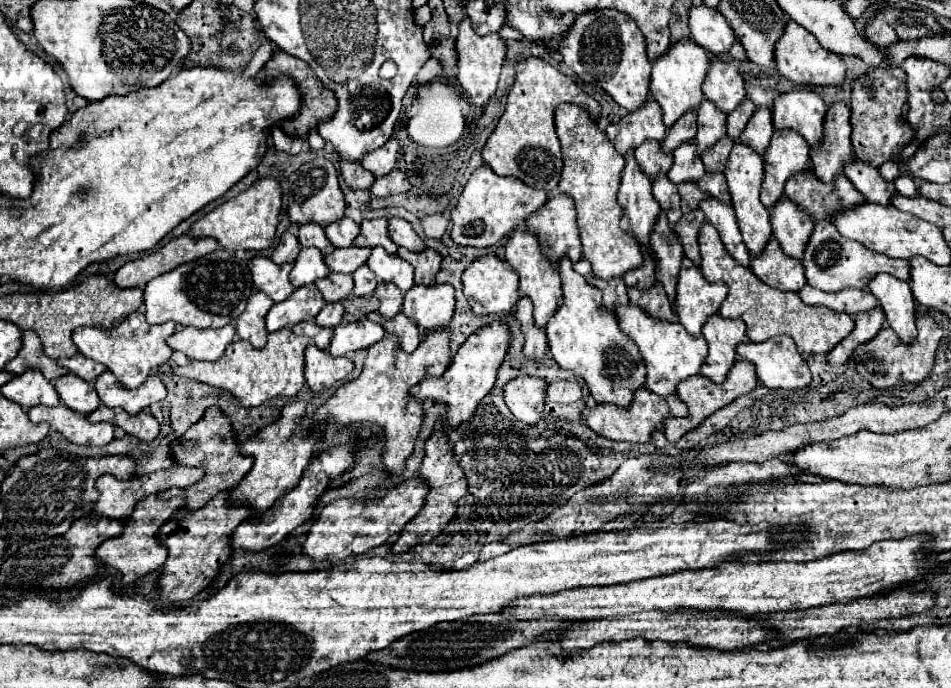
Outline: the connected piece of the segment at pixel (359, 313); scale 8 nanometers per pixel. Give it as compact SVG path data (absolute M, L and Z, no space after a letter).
M350 295L342 301L346 313L344 313L344 323L350 321L358 321L362 317L366 317L370 311L376 311L380 307L380 301L376 297L356 297Z

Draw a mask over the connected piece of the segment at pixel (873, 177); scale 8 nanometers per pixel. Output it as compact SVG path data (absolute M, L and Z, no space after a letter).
M856 157L854 161L850 161L850 165L846 165L844 175L866 197L866 201L872 201L878 205L890 205L890 195L896 193L894 183L882 179L880 171L874 169L874 165L862 165L862 161L858 161Z

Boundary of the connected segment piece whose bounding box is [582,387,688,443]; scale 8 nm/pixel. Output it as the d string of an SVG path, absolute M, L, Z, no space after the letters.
M646 387L638 389L638 393L634 393L634 405L630 405L630 409L619 408L615 405L596 405L596 407L586 407L582 411L582 417L586 419L586 425L596 431L598 435L612 439L612 441L632 441L632 443L646 443L652 435L652 431L656 429L656 425L660 425L666 417L668 417L668 409L670 407L670 415L672 417L686 417L688 407L678 399L678 395L674 397L654 397L654 393L646 393Z

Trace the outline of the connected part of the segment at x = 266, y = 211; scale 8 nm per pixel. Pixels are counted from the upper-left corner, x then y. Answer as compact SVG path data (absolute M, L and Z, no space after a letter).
M258 179L240 195L228 199L226 203L218 205L202 219L198 219L190 233L194 237L214 237L226 249L244 249L244 251L262 251L268 249L274 241L274 233L278 227L278 215L282 209L282 189L276 179Z

